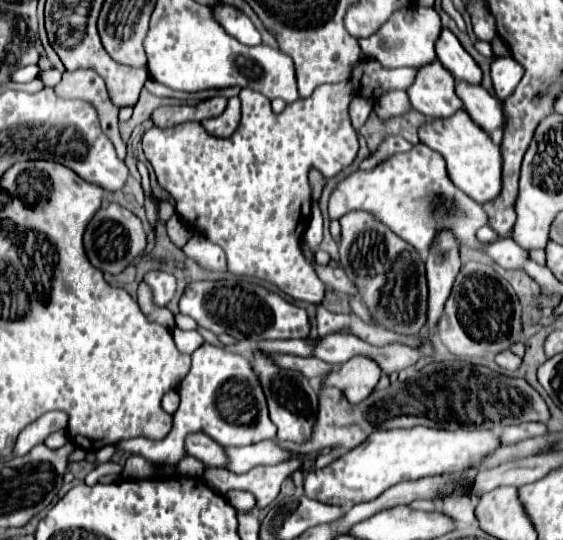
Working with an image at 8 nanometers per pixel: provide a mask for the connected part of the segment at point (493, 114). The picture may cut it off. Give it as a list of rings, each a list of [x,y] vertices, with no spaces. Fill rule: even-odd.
[[[457,83],[455,85],[457,97],[463,101],[465,111],[469,117],[487,133],[493,133],[497,129],[505,129],[507,117],[503,111],[503,103],[485,91],[481,85],[467,85],[467,83]]]

